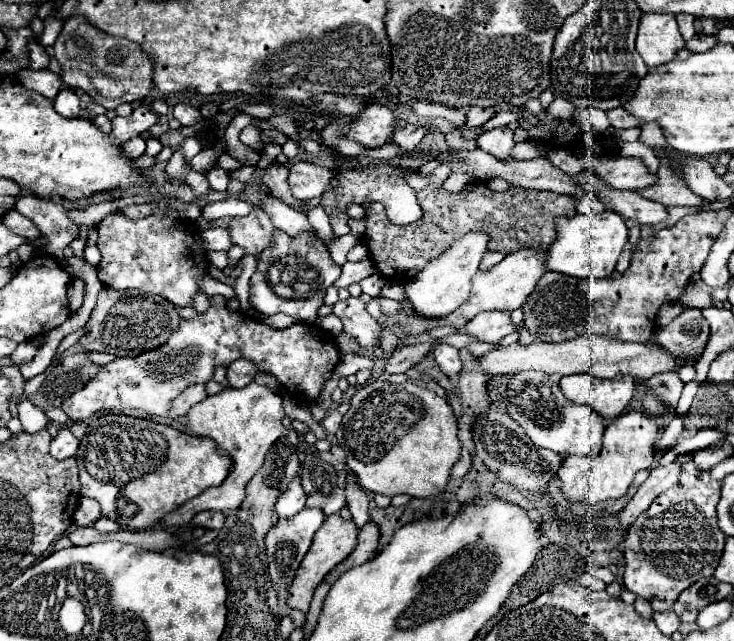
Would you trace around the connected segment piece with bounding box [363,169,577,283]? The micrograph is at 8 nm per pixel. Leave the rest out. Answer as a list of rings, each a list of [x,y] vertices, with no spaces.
[[[405,169],[403,177],[407,179],[407,183],[415,189],[417,193],[417,201],[423,209],[423,217],[411,225],[393,225],[387,215],[385,215],[385,207],[381,203],[371,203],[367,209],[367,231],[365,231],[365,245],[369,249],[371,259],[375,261],[379,273],[383,277],[387,277],[393,283],[409,283],[411,277],[415,277],[431,259],[435,259],[437,255],[441,255],[443,251],[447,251],[447,247],[451,247],[451,243],[457,237],[463,237],[469,231],[483,231],[487,235],[491,235],[491,243],[489,243],[489,251],[505,251],[505,253],[515,253],[523,247],[535,249],[545,253],[547,247],[555,241],[555,223],[553,219],[559,215],[575,215],[577,213],[577,199],[571,195],[559,195],[553,191],[529,191],[529,189],[517,189],[511,187],[503,193],[495,193],[491,191],[485,183],[469,183],[461,193],[449,193],[445,189],[433,189],[429,185],[429,175],[421,175],[417,171]]]

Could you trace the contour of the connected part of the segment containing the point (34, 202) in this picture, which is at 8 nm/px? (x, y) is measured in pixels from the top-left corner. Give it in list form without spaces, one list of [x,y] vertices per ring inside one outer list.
[[[23,195],[17,199],[15,209],[35,221],[35,227],[49,241],[49,253],[57,259],[63,259],[63,249],[79,237],[79,227],[67,217],[67,209],[57,199]]]

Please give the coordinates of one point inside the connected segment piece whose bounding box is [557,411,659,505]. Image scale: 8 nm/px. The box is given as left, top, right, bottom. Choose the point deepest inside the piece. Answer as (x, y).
(628, 444)

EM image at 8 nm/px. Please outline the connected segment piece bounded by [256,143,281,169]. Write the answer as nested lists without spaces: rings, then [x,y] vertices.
[[[277,143],[266,144],[261,153],[259,163],[257,163],[256,168],[264,169],[267,167],[267,165],[269,165],[269,163],[275,160],[277,155],[281,155],[281,145]]]

